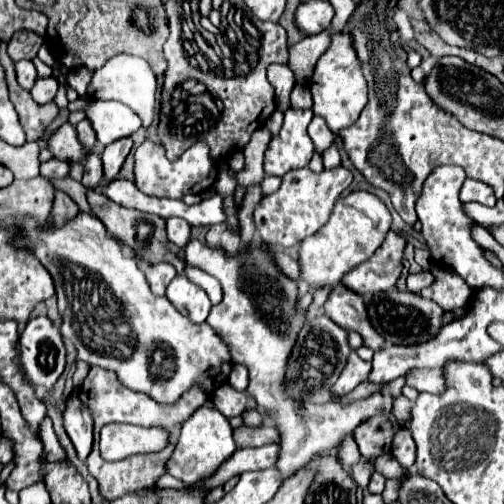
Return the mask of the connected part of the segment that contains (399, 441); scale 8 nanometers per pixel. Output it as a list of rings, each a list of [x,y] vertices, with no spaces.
[[[400,428],[392,440],[392,456],[404,466],[410,468],[416,462],[416,442],[408,428]]]

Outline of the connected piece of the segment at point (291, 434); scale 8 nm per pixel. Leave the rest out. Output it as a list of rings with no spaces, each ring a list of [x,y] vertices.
[[[190,238],[184,252],[186,260],[192,266],[198,266],[200,270],[212,274],[222,284],[222,302],[214,306],[206,322],[228,345],[232,360],[248,368],[250,384],[246,390],[250,396],[254,396],[258,410],[264,412],[264,416],[272,420],[274,428],[280,432],[280,456],[276,468],[282,478],[288,478],[302,470],[314,454],[336,446],[342,434],[352,432],[362,420],[368,420],[374,414],[388,414],[392,410],[392,400],[402,392],[406,378],[396,378],[380,394],[352,402],[348,406],[318,405],[308,401],[298,403],[288,398],[282,386],[286,358],[290,356],[304,318],[294,314],[294,302],[298,296],[296,282],[280,276],[280,270],[274,266],[274,260],[266,250],[268,246],[262,244],[240,252],[236,258],[226,258],[220,250],[212,250],[196,238]]]

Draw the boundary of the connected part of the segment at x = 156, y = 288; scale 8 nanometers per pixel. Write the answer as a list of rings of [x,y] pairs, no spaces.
[[[152,264],[144,272],[146,272],[146,280],[150,284],[152,294],[156,296],[164,296],[168,284],[176,278],[176,270],[170,264]]]

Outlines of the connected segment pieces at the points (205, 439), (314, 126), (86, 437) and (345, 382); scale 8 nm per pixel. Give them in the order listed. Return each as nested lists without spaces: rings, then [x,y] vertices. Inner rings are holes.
[[[204,404],[186,422],[182,422],[180,438],[176,442],[176,448],[170,460],[166,462],[166,470],[168,474],[182,480],[184,484],[194,484],[200,478],[212,476],[218,470],[218,466],[232,456],[234,450],[236,450],[236,444],[232,438],[232,426],[228,418],[224,418],[218,410],[214,410],[214,406]]]
[[[320,116],[312,118],[312,122],[308,126],[308,136],[312,138],[312,142],[316,146],[316,152],[320,152],[320,154],[322,154],[322,150],[326,150],[334,142],[334,134],[326,126],[326,120]]]
[[[74,394],[68,400],[68,406],[64,410],[64,428],[78,452],[78,458],[86,462],[90,450],[92,450],[92,418],[86,406],[82,406],[80,398]]]
[[[356,352],[350,354],[346,368],[342,370],[338,382],[334,384],[334,392],[336,394],[348,394],[352,392],[360,382],[364,382],[370,376],[370,362],[364,362],[362,358],[358,358]]]

